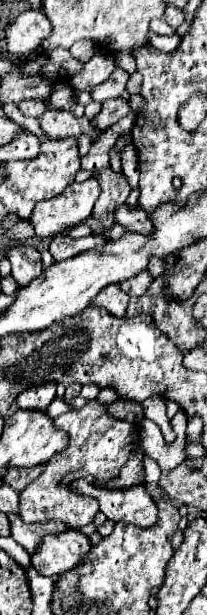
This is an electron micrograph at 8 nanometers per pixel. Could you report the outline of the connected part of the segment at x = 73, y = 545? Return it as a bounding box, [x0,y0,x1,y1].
[32,530,90,578]

